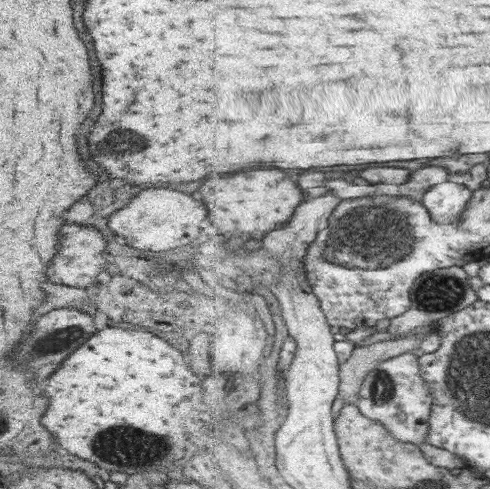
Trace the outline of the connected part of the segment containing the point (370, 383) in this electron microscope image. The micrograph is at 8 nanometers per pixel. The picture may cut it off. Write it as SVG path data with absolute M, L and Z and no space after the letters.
M405 353L371 367L358 394L358 408L375 421L381 421L397 440L411 444L427 444L431 428L434 396L430 384L424 379L420 356Z

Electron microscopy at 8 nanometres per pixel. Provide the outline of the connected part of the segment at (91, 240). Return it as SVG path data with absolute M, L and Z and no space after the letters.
M69 224L69 226L61 226L59 228L59 240L57 248L57 254L53 256L50 266L47 268L47 281L49 283L77 287L88 288L93 286L97 282L96 276L101 269L106 269L108 264L103 259L103 255L106 253L106 239L101 237L101 233L91 226L81 224Z

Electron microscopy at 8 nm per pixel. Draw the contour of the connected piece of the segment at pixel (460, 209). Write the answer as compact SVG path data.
M448 180L422 194L421 201L435 222L449 224L460 222L473 195L474 192L464 184Z

